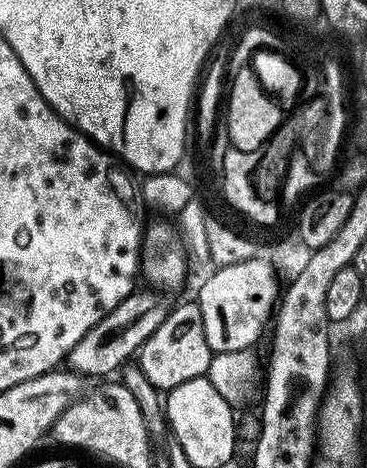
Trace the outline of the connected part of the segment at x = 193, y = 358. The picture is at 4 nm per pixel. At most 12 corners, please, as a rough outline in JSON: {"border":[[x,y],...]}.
{"border":[[170,309],[135,362],[157,390],[206,377],[203,312]]}

